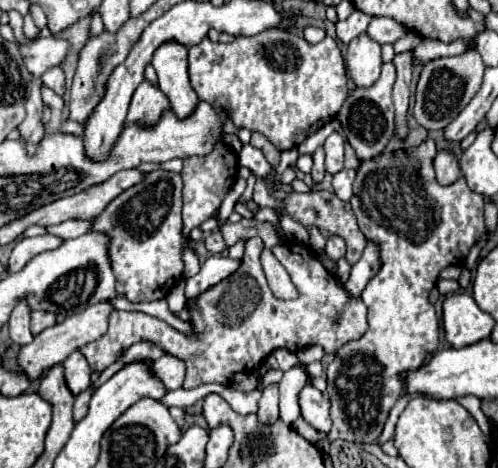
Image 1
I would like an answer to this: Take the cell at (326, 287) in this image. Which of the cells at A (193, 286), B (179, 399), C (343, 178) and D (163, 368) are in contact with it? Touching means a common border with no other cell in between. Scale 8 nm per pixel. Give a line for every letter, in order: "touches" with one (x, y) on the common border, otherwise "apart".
A: touches (215, 284)
B: touches (195, 387)
C: apart
D: touches (183, 361)

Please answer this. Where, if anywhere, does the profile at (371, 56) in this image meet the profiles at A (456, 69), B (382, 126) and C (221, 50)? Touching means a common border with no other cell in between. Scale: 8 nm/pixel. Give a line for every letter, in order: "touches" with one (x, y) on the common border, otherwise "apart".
A: apart
B: touches (374, 81)
C: touches (345, 64)

